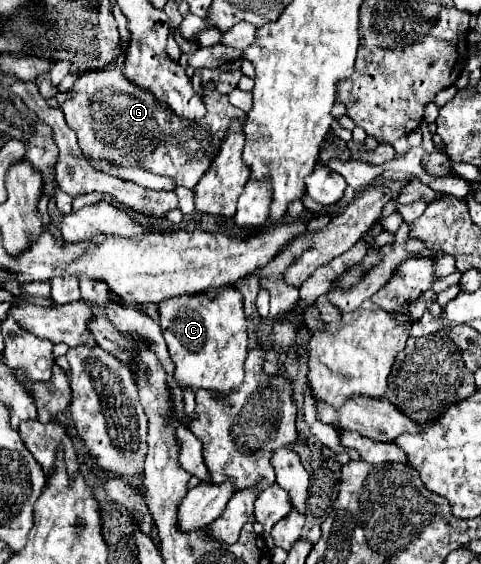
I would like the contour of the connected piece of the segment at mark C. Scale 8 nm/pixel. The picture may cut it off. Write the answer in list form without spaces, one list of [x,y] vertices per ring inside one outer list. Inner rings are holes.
[[[222,289],[214,299],[204,295],[178,295],[162,301],[158,307],[162,335],[168,343],[174,361],[174,379],[180,389],[208,389],[222,397],[242,385],[248,355],[248,321],[238,289]]]

